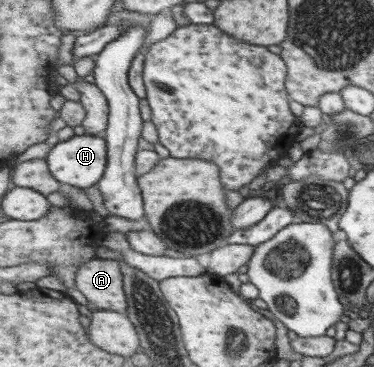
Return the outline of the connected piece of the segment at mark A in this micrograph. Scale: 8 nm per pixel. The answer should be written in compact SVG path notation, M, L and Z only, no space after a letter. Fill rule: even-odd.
M95 258L80 266L78 288L101 310L122 314L128 311L121 261Z

